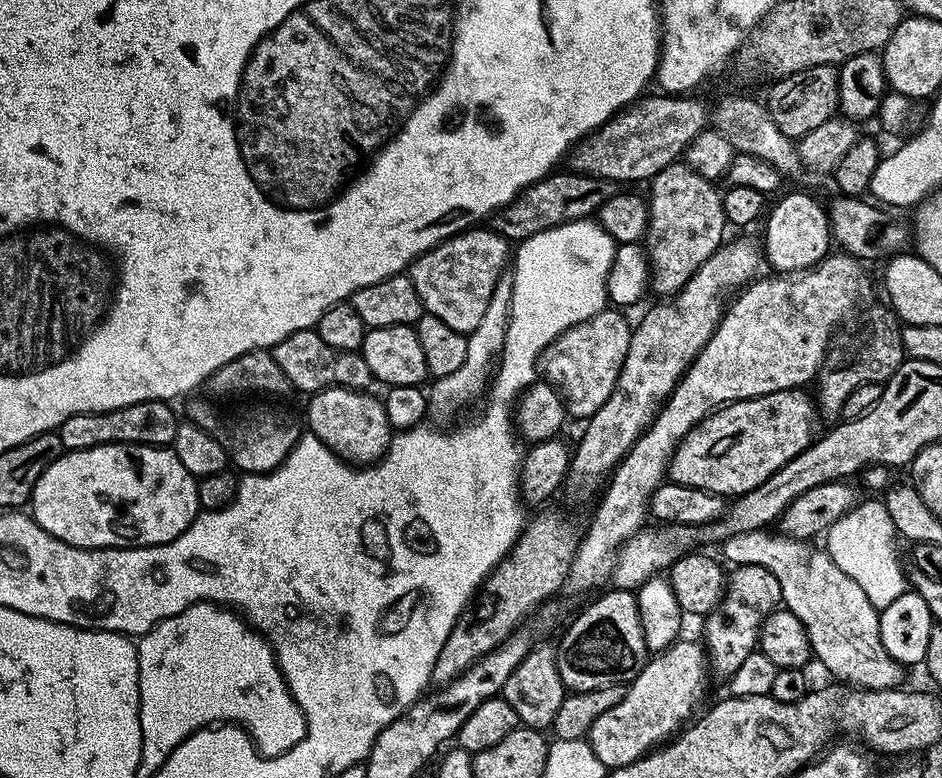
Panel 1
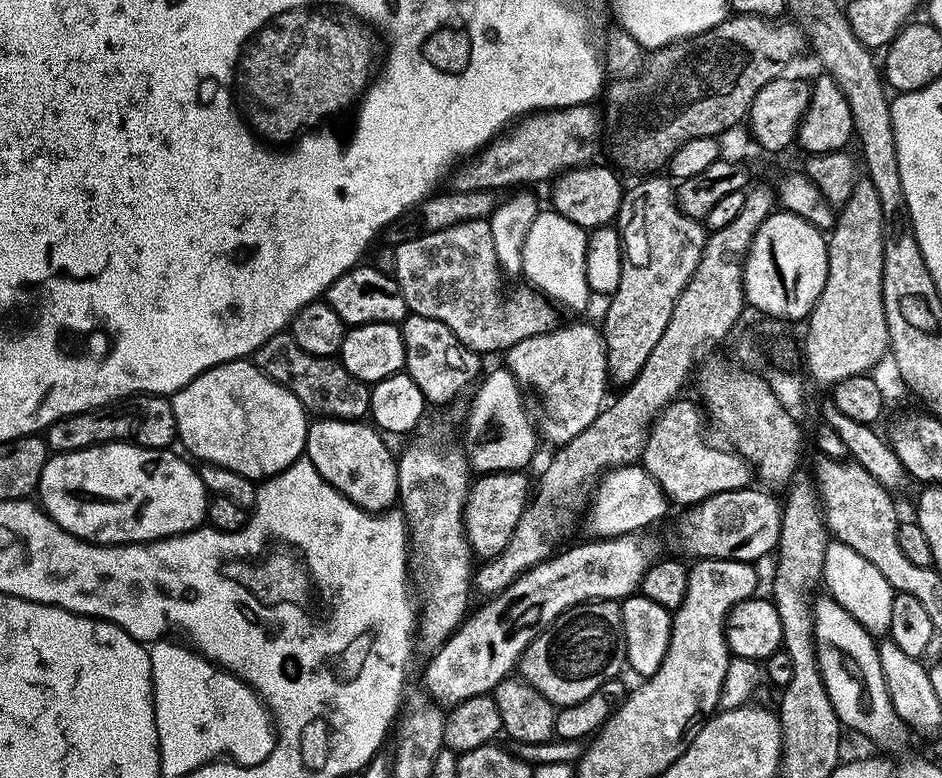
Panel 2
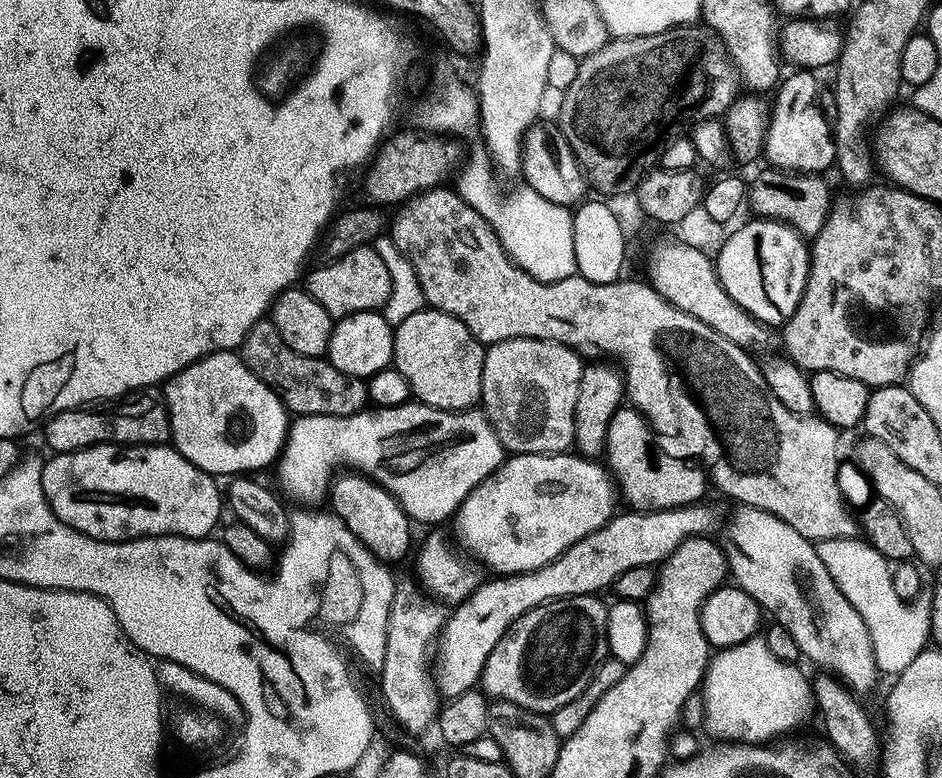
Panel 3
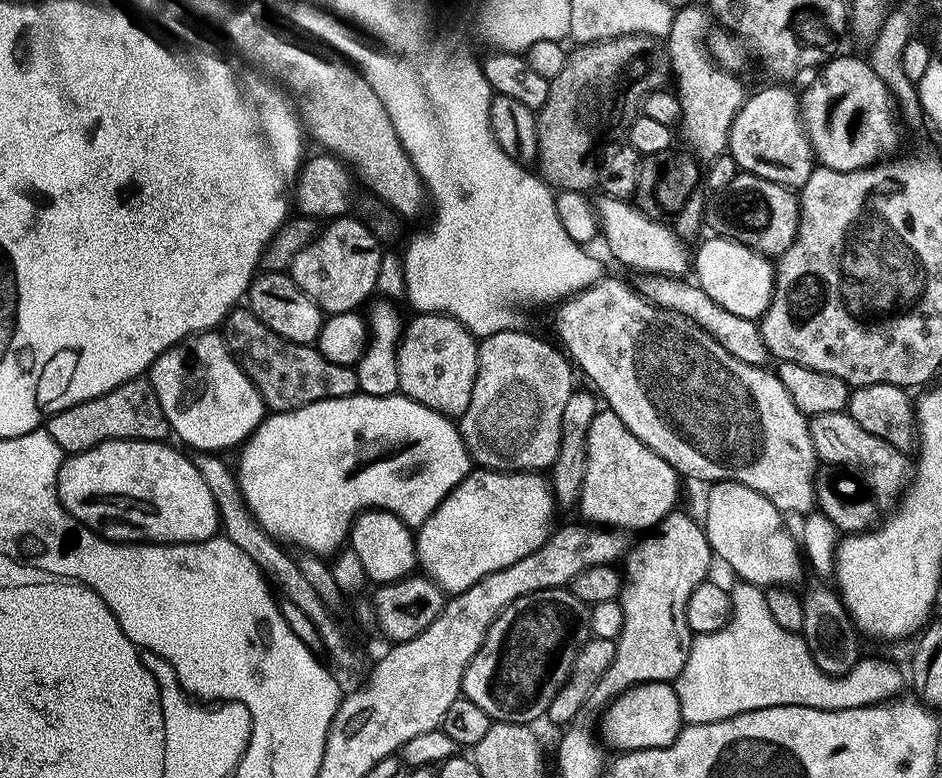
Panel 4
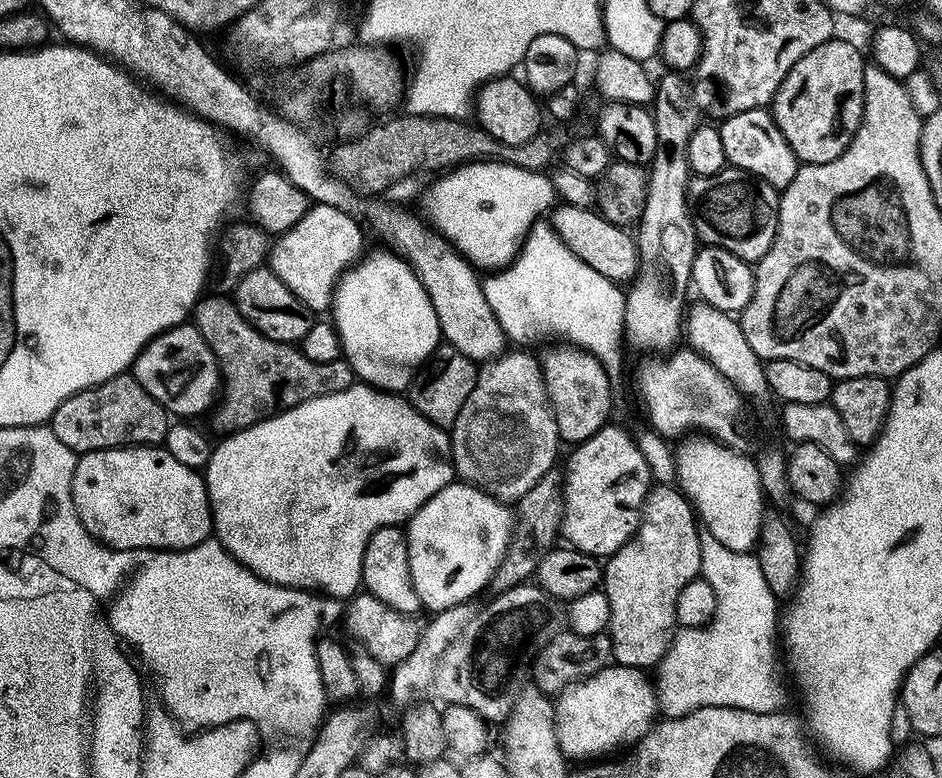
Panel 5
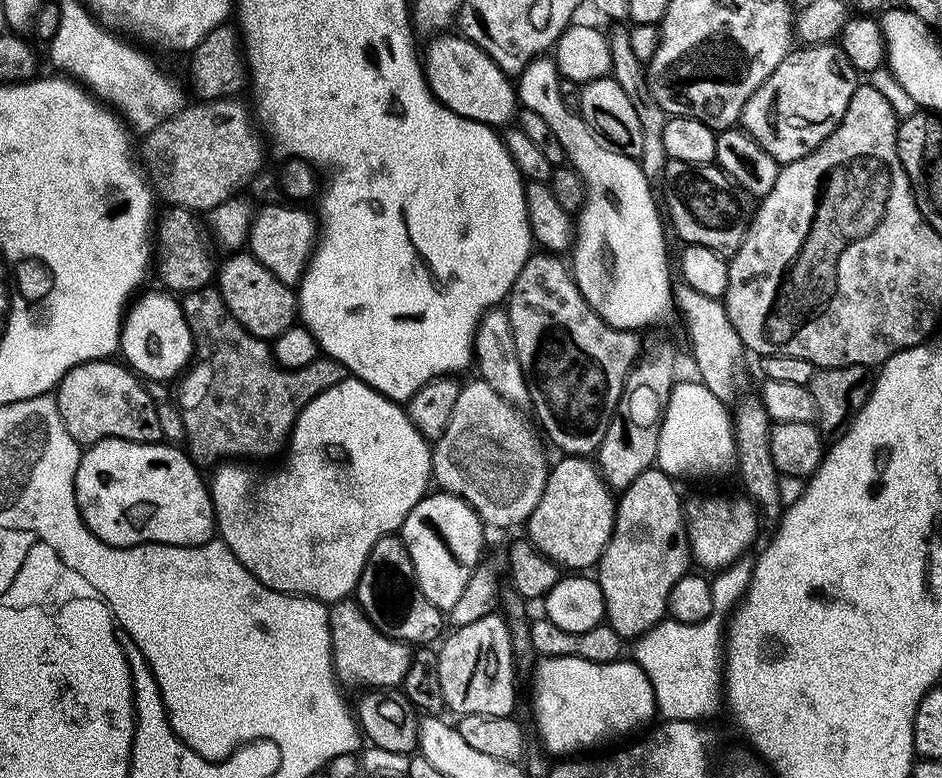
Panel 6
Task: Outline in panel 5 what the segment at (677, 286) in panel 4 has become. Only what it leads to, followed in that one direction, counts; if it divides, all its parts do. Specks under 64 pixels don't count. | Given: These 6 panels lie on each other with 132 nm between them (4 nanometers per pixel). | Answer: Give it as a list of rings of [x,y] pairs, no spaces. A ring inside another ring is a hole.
[[[559,203],[548,216],[548,222],[560,240],[582,262],[603,277],[619,284],[634,280],[639,273],[639,252],[635,237],[627,230],[606,221],[595,209]]]

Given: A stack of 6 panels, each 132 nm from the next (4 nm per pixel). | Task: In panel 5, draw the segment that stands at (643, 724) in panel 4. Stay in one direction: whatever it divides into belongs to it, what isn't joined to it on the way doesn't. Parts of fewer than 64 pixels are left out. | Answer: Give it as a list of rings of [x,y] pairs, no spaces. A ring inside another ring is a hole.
[[[609,666],[560,693],[556,704],[556,733],[569,761],[588,762],[615,753],[612,751],[623,744],[635,745],[657,723],[656,689],[653,681],[644,676],[647,675],[639,668]]]

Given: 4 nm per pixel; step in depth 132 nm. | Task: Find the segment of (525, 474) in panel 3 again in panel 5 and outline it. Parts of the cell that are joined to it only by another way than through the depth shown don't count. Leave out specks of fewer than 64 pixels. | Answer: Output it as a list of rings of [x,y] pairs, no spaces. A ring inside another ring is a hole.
[[[453,482],[448,484],[438,494],[434,495],[420,507],[406,524],[406,531],[408,533],[408,549],[410,550],[410,568],[411,580],[414,582],[420,598],[421,605],[431,613],[441,612],[444,609],[449,609],[450,606],[467,603],[471,601],[472,596],[476,595],[483,587],[486,588],[492,579],[492,575],[496,568],[502,562],[502,558],[506,554],[508,544],[512,540],[512,529],[514,527],[514,512],[511,507],[503,500],[496,500],[494,497],[487,495],[480,488],[474,487],[472,484],[463,482]]]

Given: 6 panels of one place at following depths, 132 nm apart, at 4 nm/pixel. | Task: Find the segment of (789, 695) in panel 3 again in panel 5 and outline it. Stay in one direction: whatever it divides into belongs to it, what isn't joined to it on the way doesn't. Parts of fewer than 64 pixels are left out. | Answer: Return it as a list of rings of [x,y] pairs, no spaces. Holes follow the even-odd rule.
[[[704,530],[700,534],[700,576],[714,590],[716,609],[708,624],[695,630],[677,631],[672,645],[656,665],[654,687],[659,711],[668,718],[685,716],[706,706],[726,706],[751,712],[777,711],[784,700],[784,684],[780,681],[782,664],[778,659],[778,598],[770,586],[766,586],[758,558],[752,552],[739,552],[730,550],[730,546],[722,546],[714,534]]]

